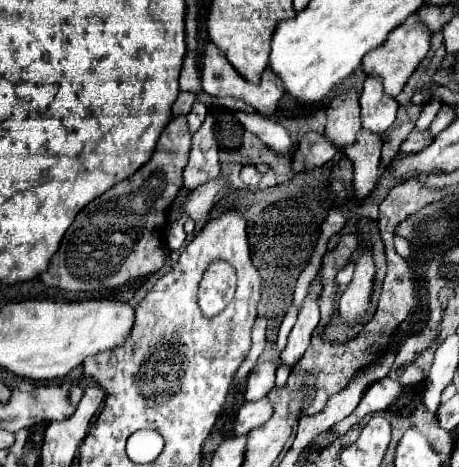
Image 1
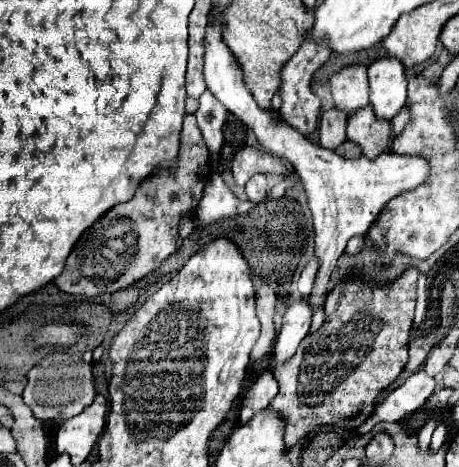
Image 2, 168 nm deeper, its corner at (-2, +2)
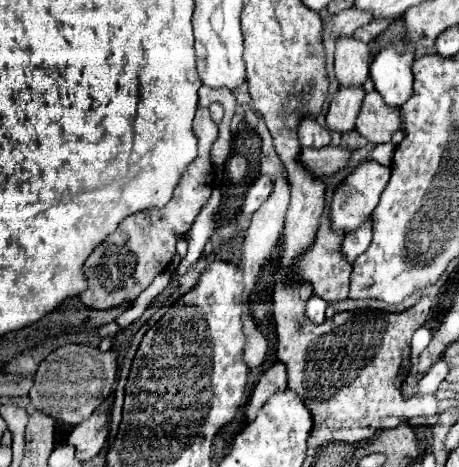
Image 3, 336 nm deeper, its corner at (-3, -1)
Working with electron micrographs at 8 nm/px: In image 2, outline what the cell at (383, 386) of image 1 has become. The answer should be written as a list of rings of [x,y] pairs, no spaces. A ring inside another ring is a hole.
[[[419,369],[403,385],[389,391],[385,401],[375,405],[375,413],[357,431],[365,435],[381,421],[387,421],[387,423],[401,421],[405,415],[411,415],[417,409],[421,409],[423,403],[433,393],[433,389],[435,389],[435,379],[427,375],[423,369]]]

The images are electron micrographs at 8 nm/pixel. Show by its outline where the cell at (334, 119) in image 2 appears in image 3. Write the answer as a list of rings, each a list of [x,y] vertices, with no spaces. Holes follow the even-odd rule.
[[[340,88],[332,102],[330,110],[326,114],[326,126],[330,132],[350,132],[354,130],[356,116],[360,112],[364,98],[362,88]]]

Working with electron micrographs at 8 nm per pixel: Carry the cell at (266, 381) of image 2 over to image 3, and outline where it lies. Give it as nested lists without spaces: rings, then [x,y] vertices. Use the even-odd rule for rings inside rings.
[[[276,362],[272,368],[268,368],[262,378],[258,380],[252,396],[250,396],[250,402],[246,406],[246,418],[248,422],[252,422],[256,418],[256,412],[260,410],[260,406],[264,406],[264,402],[276,394],[276,392],[282,392],[286,388],[286,368],[284,364]]]

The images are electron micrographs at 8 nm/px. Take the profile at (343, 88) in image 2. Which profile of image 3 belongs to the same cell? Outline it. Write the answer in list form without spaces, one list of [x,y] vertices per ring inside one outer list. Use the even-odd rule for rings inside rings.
[[[344,38],[336,42],[336,62],[334,72],[340,86],[362,86],[368,80],[370,68],[370,50],[368,44],[358,40]]]

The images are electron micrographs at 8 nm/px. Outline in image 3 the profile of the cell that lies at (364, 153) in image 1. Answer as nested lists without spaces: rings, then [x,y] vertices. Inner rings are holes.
[[[378,92],[366,94],[358,120],[356,130],[370,142],[370,144],[384,144],[390,142],[392,134],[400,128],[398,108],[388,108],[378,96]]]

